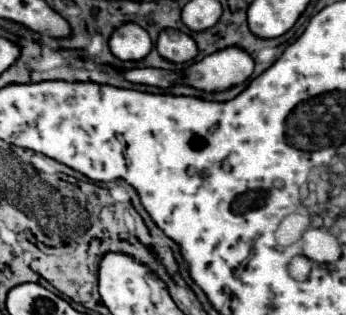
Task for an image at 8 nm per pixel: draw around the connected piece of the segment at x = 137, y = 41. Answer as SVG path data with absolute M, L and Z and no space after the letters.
M129 22L113 32L113 36L109 38L109 48L123 62L139 62L151 52L153 44L149 34L141 26Z

